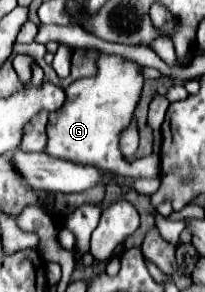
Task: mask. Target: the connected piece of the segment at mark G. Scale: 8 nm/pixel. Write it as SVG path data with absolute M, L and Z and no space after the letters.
M97 55L97 73L93 77L75 79L65 89L65 103L59 111L49 115L47 123L47 147L45 153L71 159L75 163L91 163L104 173L119 173L133 177L158 177L161 174L160 156L152 154L152 160L126 161L119 151L119 133L129 125L131 115L141 99L145 85L143 65L129 61L121 55Z

